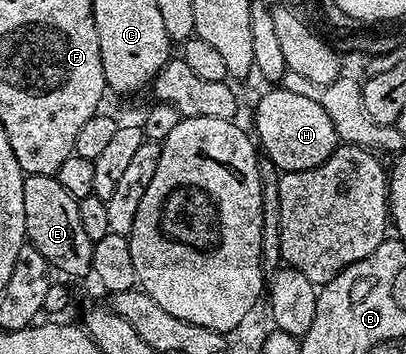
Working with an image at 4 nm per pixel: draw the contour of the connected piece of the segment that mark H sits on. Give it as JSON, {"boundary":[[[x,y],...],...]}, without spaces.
{"boundary":[[[280,86],[270,88],[273,89],[262,94],[253,112],[253,124],[257,127],[255,140],[263,155],[275,162],[278,173],[311,170],[327,162],[339,147],[339,139],[318,97],[295,94]]]}

